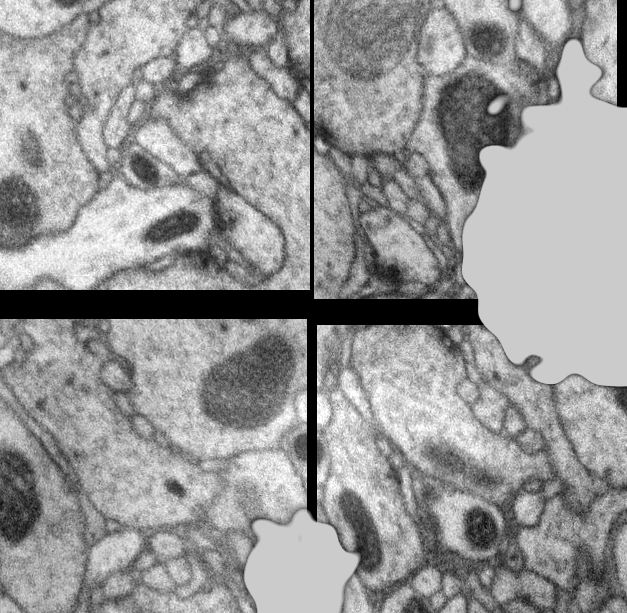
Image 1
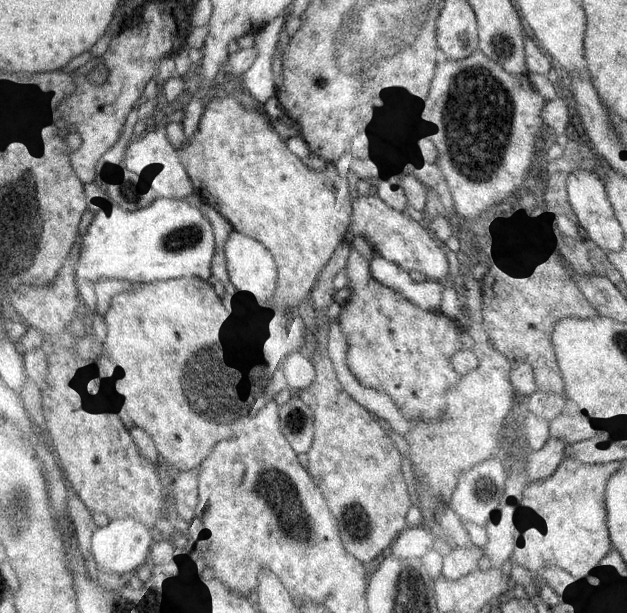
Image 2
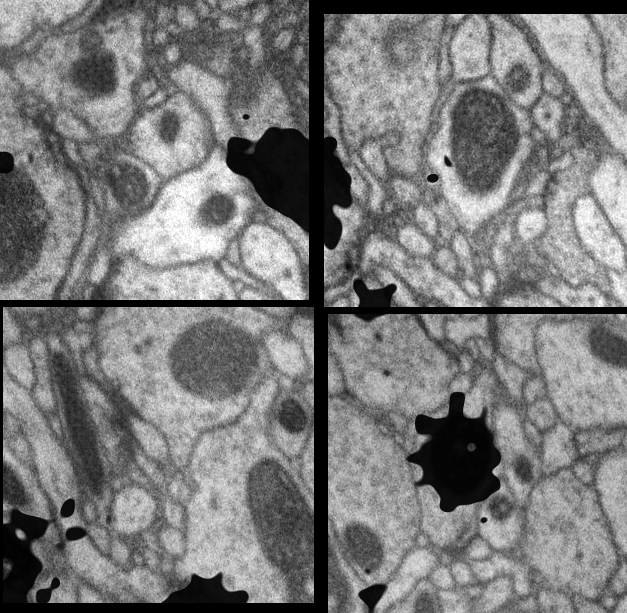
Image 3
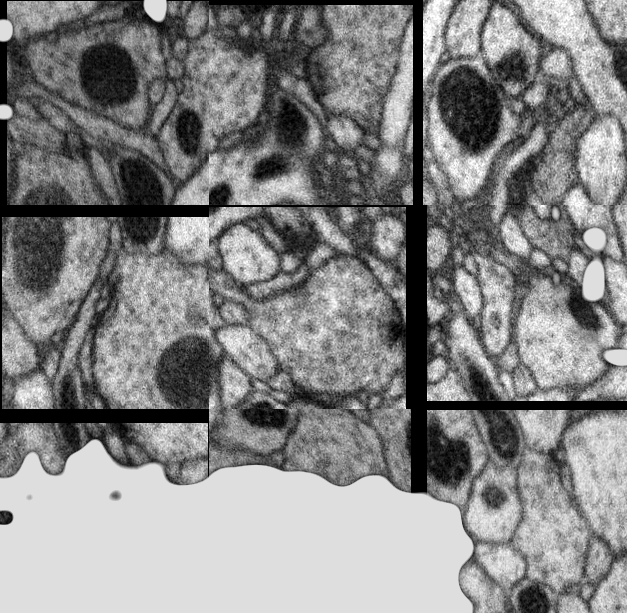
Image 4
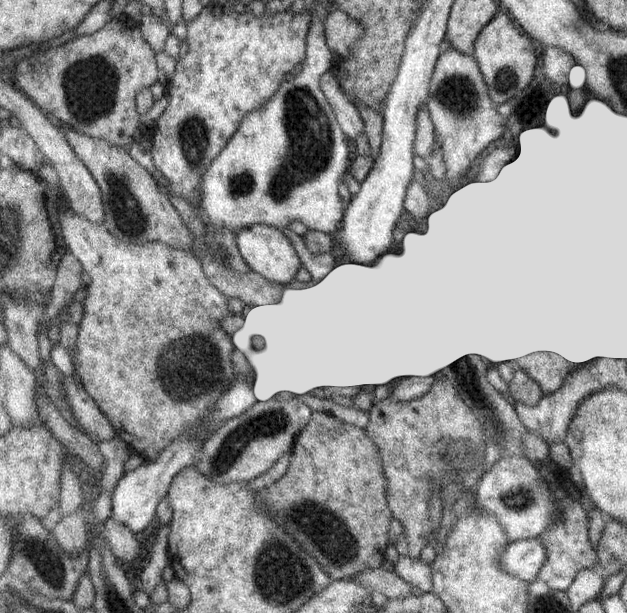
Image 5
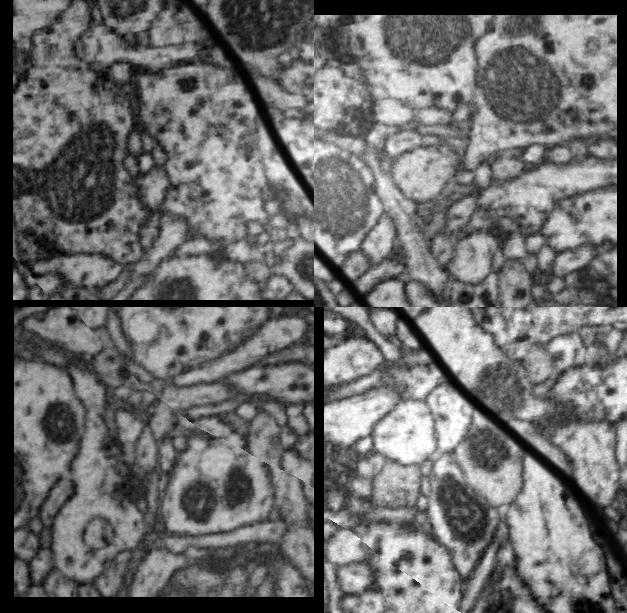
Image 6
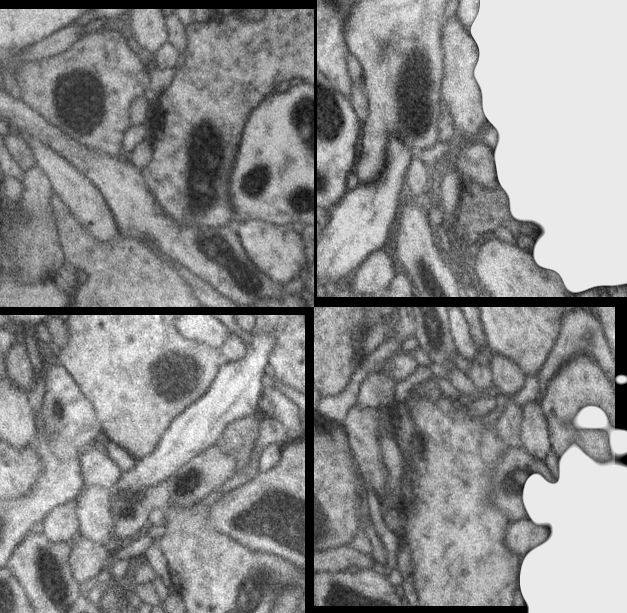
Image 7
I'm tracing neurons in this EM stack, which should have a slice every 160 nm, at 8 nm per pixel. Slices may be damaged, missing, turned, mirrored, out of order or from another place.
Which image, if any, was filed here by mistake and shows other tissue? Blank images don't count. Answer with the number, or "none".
6

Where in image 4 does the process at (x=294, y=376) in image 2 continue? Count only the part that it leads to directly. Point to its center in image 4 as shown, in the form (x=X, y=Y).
(x=244, y=345)

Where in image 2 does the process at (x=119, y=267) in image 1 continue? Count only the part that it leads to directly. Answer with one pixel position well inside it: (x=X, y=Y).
(x=174, y=237)

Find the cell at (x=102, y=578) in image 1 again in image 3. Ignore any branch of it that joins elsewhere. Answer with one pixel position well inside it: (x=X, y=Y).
(x=134, y=511)

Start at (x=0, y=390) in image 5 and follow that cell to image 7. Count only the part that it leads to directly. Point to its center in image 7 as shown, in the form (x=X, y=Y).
(x=14, y=422)

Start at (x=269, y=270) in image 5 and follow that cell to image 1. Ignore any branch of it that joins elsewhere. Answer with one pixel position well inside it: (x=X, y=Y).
(x=246, y=227)

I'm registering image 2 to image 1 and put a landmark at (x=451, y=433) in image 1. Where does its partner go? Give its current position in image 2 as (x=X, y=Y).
(x=454, y=407)

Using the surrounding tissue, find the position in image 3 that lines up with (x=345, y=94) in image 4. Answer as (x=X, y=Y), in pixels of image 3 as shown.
(x=366, y=101)

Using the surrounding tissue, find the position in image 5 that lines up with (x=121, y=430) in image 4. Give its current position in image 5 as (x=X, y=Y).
(x=122, y=427)

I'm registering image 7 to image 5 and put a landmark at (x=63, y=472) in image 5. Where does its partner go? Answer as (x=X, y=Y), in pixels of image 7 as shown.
(x=57, y=468)

